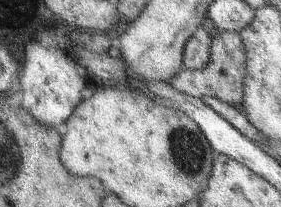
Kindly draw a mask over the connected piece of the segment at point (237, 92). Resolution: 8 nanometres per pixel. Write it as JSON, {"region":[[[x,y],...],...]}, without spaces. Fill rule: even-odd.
{"region":[[[217,31],[210,44],[211,59],[205,69],[193,71],[184,67],[172,80],[173,87],[194,97],[213,97],[236,108],[242,108],[246,91],[248,54],[242,35],[239,32]]]}

